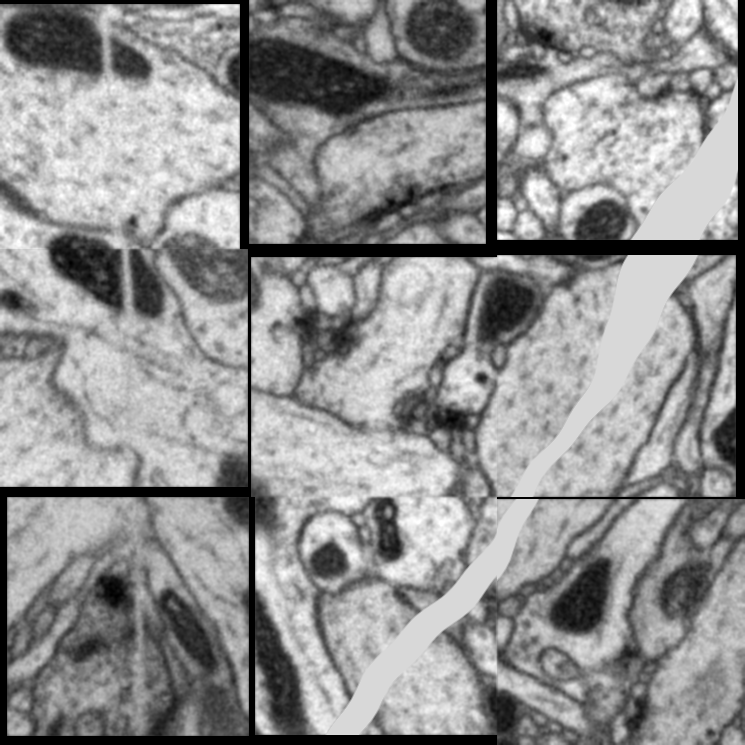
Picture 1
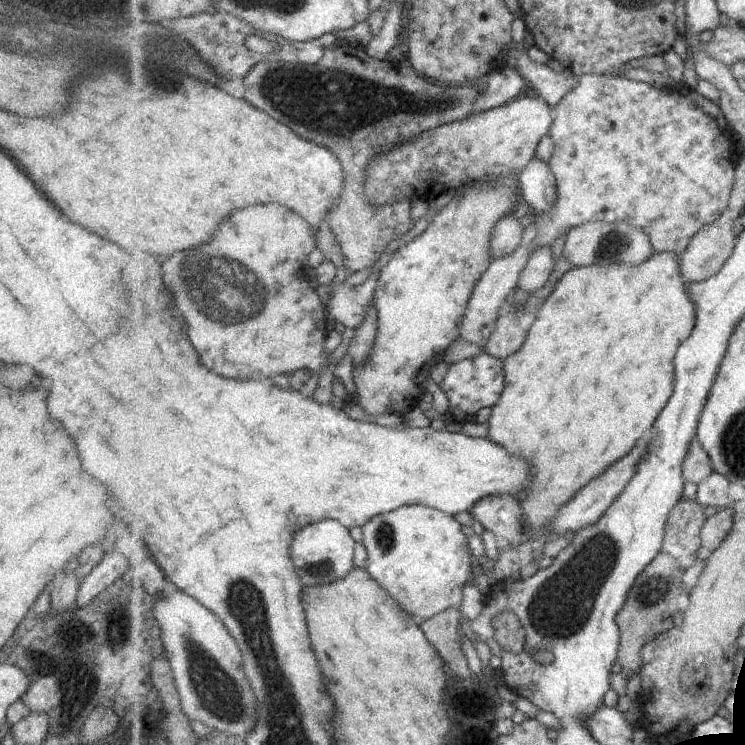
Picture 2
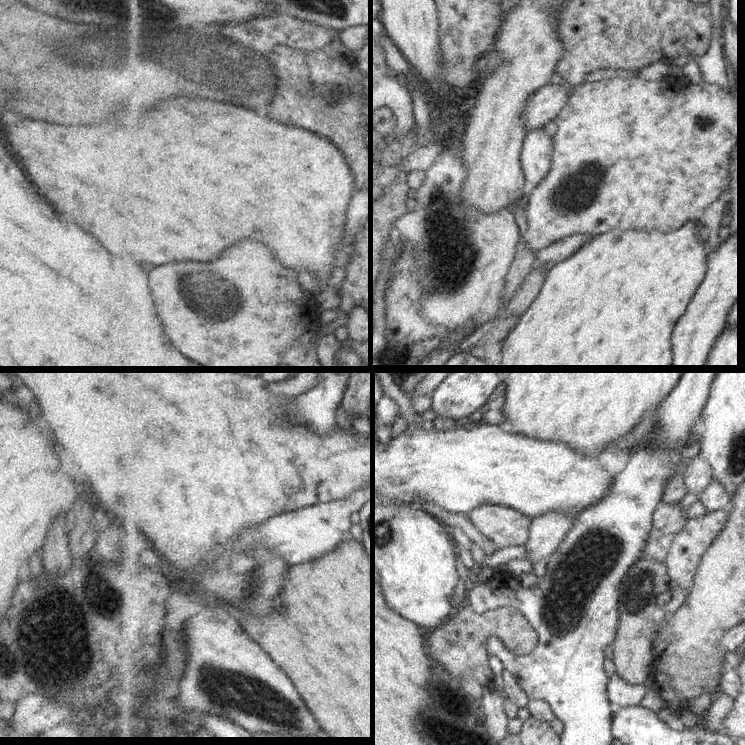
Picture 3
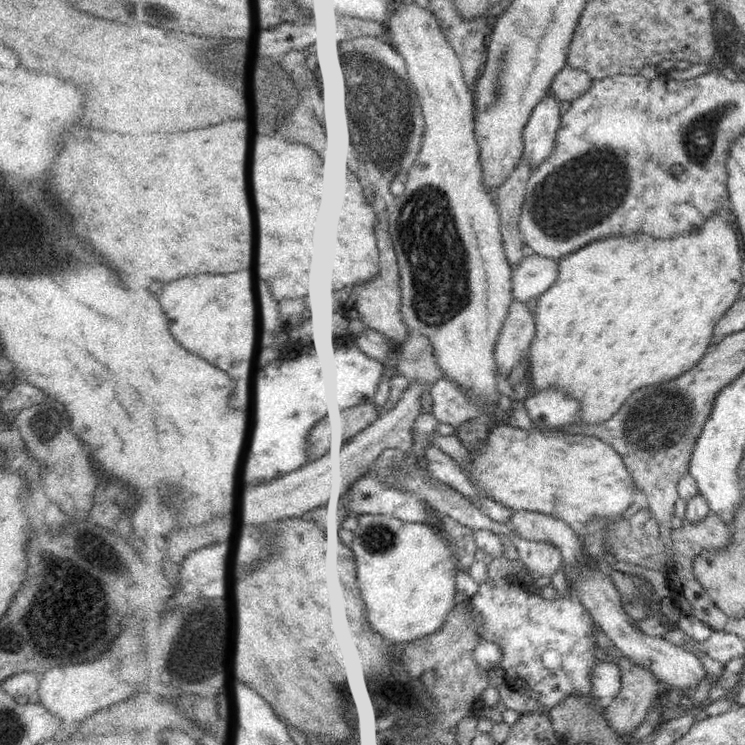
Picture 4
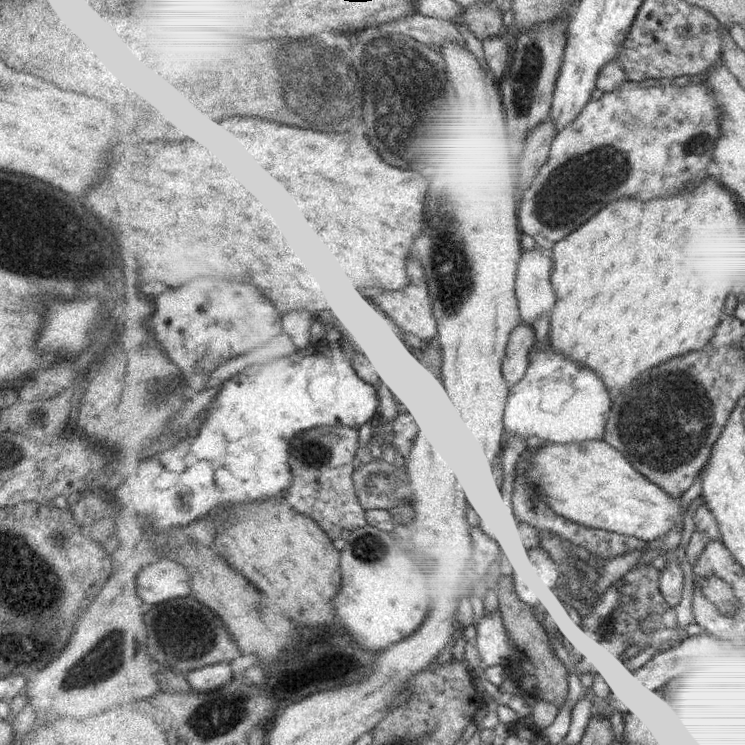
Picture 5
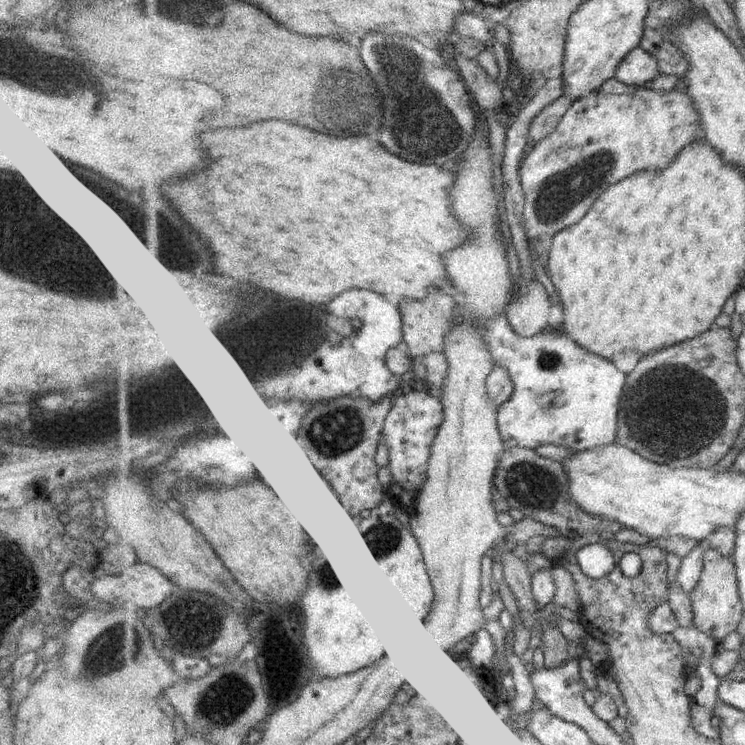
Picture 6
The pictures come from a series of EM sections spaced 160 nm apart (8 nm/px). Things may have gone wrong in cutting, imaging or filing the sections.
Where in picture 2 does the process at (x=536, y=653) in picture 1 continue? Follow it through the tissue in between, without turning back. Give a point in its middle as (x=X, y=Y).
(x=572, y=608)

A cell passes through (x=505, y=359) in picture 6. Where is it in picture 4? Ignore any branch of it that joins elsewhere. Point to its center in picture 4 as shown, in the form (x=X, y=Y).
(x=550, y=409)

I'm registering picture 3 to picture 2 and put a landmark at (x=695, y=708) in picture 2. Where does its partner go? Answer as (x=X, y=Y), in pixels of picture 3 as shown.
(x=698, y=696)

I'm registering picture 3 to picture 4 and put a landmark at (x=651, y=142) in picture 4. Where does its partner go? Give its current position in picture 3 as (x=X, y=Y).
(x=648, y=140)

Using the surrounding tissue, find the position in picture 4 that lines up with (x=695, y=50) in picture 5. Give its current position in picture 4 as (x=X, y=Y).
(x=683, y=42)

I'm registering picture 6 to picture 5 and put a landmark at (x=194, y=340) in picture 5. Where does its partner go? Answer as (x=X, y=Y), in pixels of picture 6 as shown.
(x=219, y=319)

